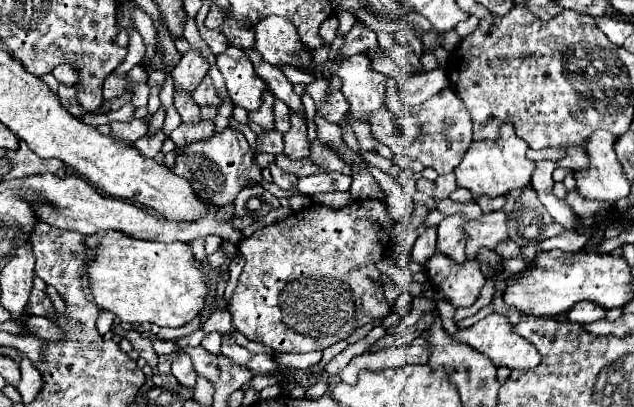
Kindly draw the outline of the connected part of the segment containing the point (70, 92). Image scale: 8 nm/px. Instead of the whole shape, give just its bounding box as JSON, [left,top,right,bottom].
[57,85,87,117]

